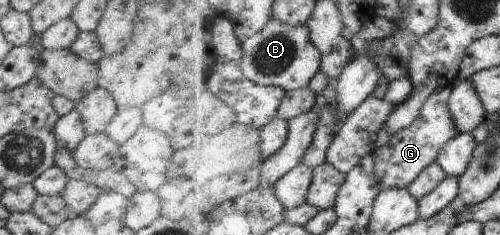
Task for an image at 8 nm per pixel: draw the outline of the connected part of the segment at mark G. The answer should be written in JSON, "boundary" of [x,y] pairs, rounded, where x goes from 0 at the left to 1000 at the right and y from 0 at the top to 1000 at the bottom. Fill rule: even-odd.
{"boundary":[[[882,374],[856,421],[844,460],[840,498],[826,536],[804,553],[786,579],[780,617],[756,634],[748,664],[754,677],[754,740],[768,804],[818,800],[842,736],[878,685],[878,660],[890,626],[920,570],[906,477],[902,472],[902,417],[906,374]]]}

